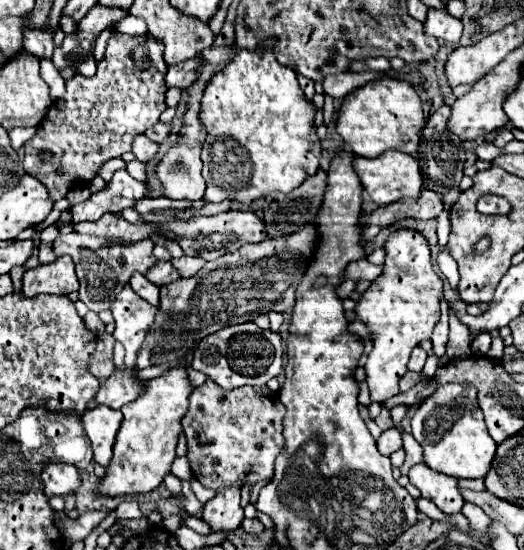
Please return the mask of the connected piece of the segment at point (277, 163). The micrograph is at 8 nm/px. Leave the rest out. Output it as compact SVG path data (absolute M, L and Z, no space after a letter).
M270 45L254 51L240 49L236 57L210 79L210 83L204 89L200 117L208 131L208 141L236 141L236 145L244 149L248 165L252 165L252 173L248 173L248 185L244 185L244 189L206 189L206 201L254 201L258 197L266 197L272 191L290 193L308 175L314 175L318 171L320 141L314 127L314 107L308 105L304 91L298 83L296 71L288 69L286 65L280 65Z

